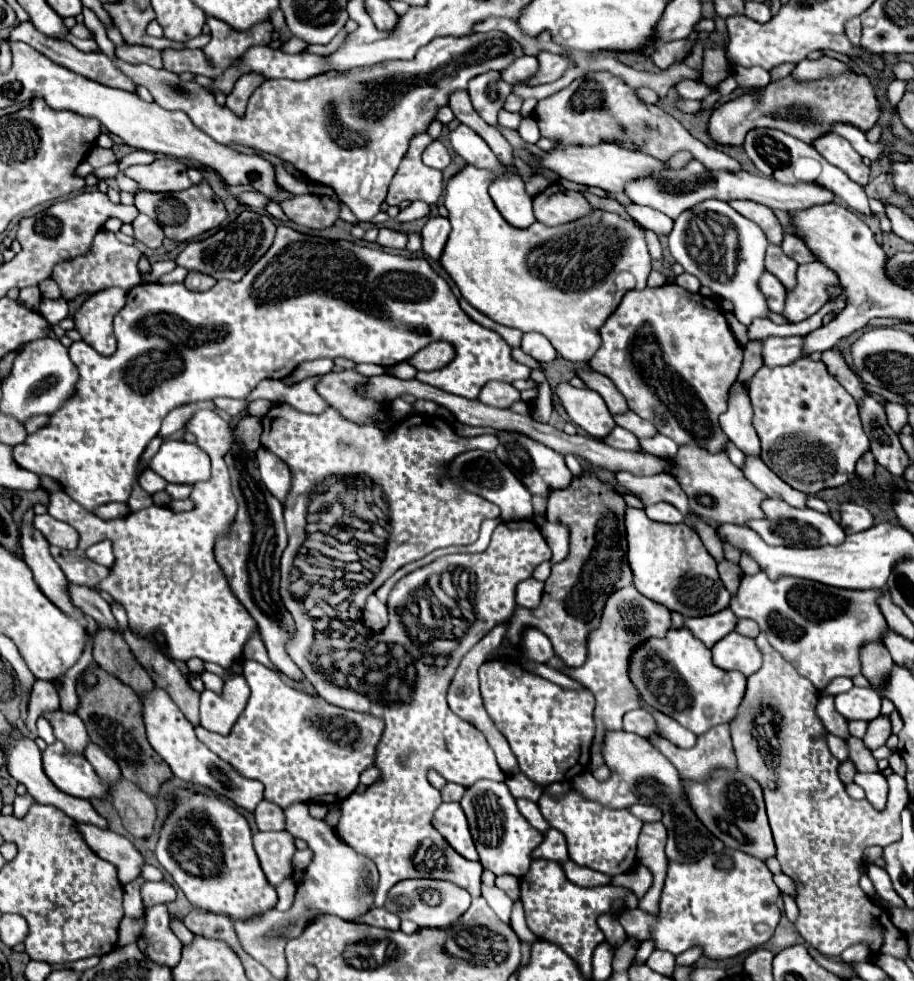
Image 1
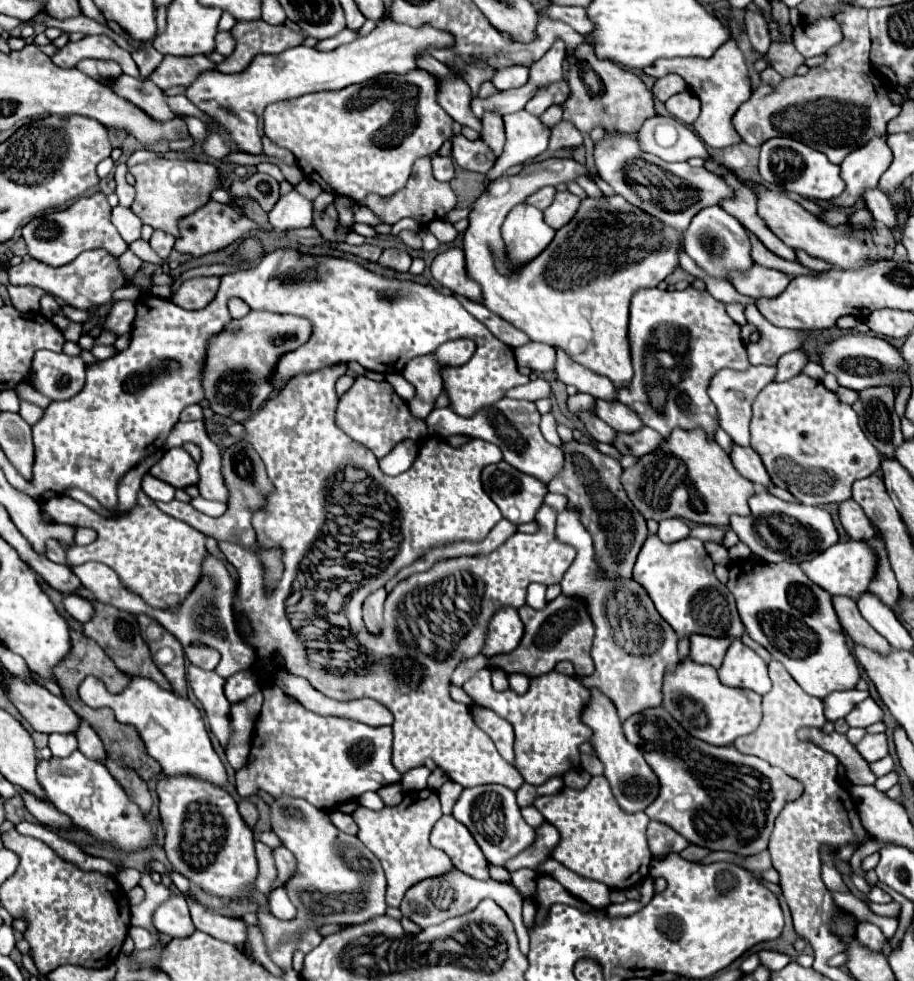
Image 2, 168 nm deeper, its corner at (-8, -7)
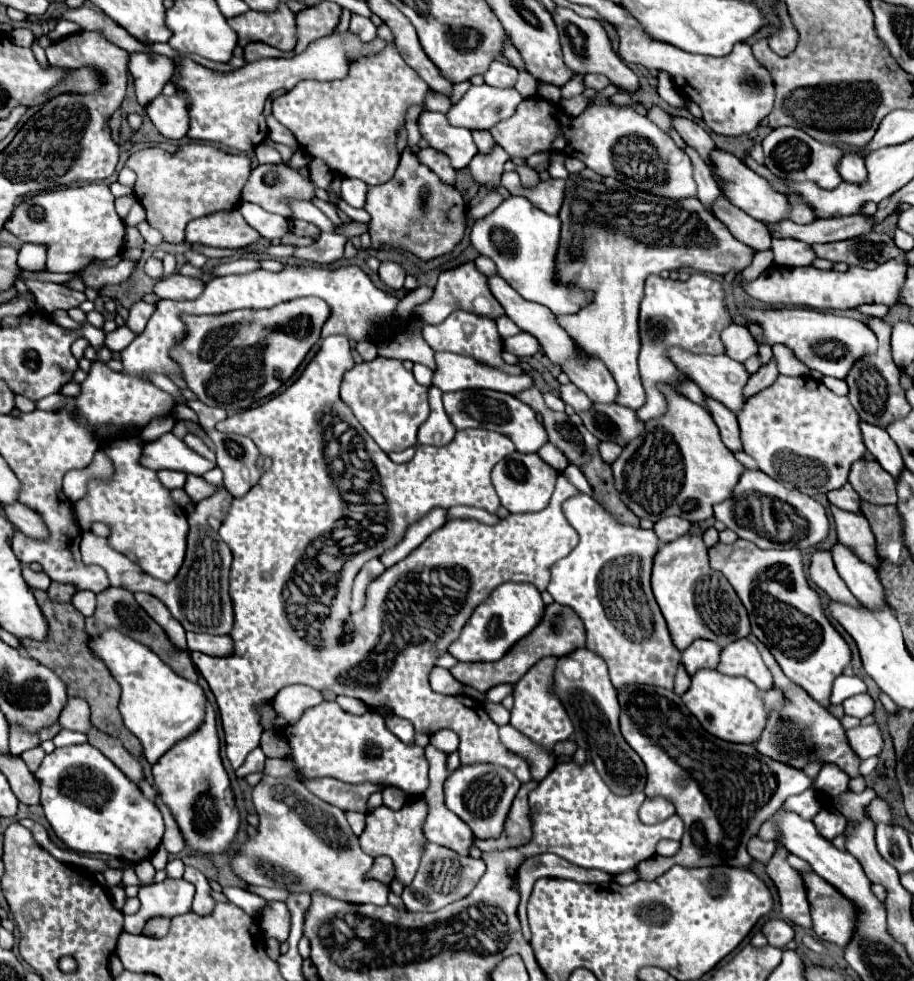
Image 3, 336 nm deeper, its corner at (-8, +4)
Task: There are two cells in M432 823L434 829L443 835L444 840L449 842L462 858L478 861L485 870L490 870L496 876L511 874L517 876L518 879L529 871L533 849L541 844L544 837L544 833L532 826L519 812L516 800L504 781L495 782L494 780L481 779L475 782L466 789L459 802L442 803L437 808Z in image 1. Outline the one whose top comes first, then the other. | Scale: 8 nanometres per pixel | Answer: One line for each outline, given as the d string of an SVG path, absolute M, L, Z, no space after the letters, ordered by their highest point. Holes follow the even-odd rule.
M481 779L466 789L459 804L464 808L470 832L478 853L478 862L496 876L511 874L522 878L532 861L534 848L543 841L544 833L537 830L519 812L517 803L505 782Z
M459 802L442 803L437 808L432 823L434 829L443 835L444 840L449 842L462 858L479 860L464 808Z

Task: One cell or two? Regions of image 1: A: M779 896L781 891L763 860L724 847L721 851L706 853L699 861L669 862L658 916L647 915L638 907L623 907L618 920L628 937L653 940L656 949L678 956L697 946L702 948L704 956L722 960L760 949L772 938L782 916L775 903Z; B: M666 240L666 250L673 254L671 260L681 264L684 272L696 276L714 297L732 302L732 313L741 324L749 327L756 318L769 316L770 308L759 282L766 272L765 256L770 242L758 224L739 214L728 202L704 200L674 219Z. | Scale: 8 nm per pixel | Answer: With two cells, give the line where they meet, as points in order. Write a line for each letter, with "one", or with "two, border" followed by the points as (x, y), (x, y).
A: one
B: one

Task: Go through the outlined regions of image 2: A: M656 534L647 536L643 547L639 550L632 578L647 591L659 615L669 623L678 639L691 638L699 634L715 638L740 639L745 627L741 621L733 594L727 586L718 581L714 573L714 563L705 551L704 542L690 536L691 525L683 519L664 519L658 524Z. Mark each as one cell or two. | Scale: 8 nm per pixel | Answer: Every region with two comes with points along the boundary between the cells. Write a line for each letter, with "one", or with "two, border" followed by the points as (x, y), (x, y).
A: two, border (656, 533), (665, 543), (671, 543), (689, 536)

